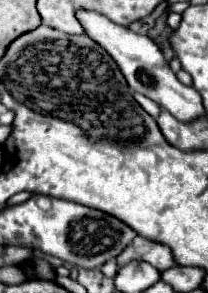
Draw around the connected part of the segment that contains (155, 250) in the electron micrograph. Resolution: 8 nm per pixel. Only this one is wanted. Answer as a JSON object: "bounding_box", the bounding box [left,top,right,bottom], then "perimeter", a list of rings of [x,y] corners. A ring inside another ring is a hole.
{"bounding_box":[116,236,176,270],"perimeter":[[[136,236],[132,244],[128,244],[122,254],[116,258],[118,266],[124,266],[128,262],[148,262],[152,266],[156,266],[158,270],[166,270],[166,268],[172,268],[176,266],[174,260],[172,260],[172,254],[170,254],[170,248],[164,246],[164,244],[156,244],[156,242],[150,242],[142,236]]]}

